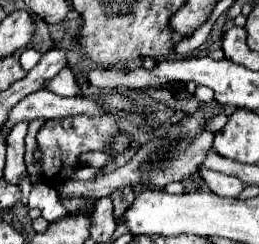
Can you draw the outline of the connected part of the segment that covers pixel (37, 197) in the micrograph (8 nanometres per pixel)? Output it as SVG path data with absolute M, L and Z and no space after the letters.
M35 184L29 194L29 208L39 208L41 216L47 222L55 222L57 218L65 216L67 210L59 204L57 190L47 184Z

